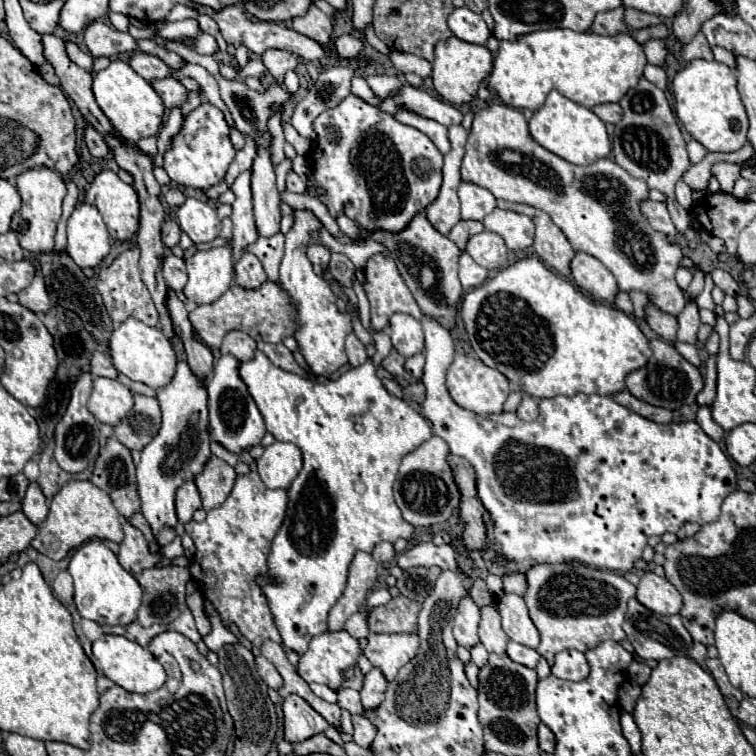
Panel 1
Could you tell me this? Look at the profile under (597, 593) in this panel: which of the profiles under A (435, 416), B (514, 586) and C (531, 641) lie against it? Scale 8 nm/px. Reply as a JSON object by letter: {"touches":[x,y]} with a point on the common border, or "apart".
{"A":{"touches":[579,563]},"B":{"touches":[527,585]},"C":{"touches":[532,621]}}

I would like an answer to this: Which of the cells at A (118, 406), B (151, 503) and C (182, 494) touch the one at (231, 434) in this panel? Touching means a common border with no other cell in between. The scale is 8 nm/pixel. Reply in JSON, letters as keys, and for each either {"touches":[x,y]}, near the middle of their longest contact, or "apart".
{"A":"apart","B":{"touches":[208,414]},"C":"apart"}

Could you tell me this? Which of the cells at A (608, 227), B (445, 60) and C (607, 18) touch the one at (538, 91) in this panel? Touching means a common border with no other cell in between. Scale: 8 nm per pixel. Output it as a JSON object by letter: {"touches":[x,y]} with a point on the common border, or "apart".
{"A":{"touches":[510,106]},"B":{"touches":[492,66]},"C":{"touches":[609,34]}}

